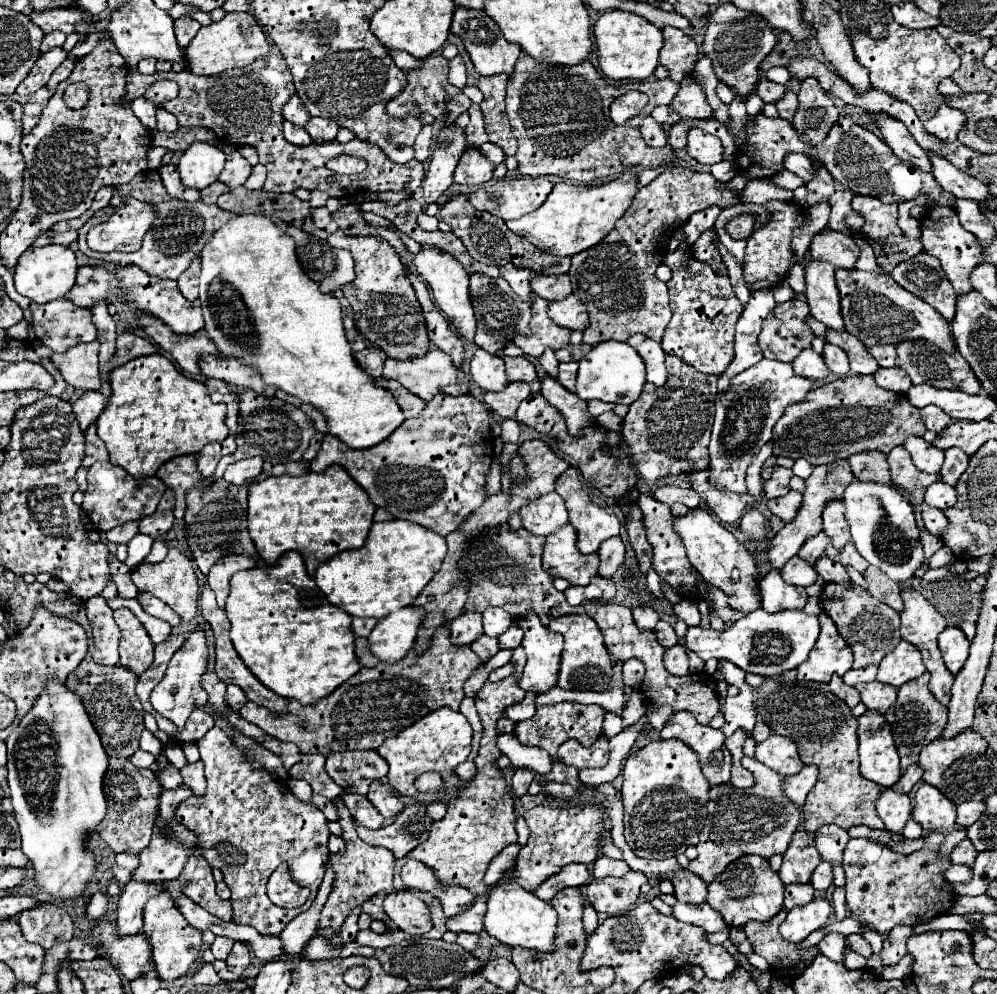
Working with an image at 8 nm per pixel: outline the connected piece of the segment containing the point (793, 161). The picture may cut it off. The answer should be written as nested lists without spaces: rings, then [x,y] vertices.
[[[791,153],[791,155],[787,155],[785,165],[787,165],[787,169],[789,169],[789,171],[793,171],[793,173],[795,173],[795,175],[799,175],[799,177],[803,177],[805,181],[809,181],[809,179],[811,179],[813,169],[811,169],[811,161],[807,159],[807,155]]]

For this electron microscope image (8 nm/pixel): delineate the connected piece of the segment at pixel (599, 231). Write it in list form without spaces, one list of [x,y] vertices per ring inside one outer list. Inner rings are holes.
[[[623,173],[619,179],[605,185],[571,185],[557,183],[547,197],[547,203],[521,219],[507,221],[507,227],[519,237],[527,237],[539,251],[557,257],[573,257],[607,237],[615,221],[623,217],[637,193],[637,179],[633,173]]]

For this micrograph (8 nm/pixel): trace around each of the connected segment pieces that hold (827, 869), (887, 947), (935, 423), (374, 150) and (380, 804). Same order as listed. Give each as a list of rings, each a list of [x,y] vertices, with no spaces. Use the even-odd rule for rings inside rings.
[[[827,861],[819,863],[819,867],[813,871],[811,885],[815,889],[823,889],[823,891],[827,891],[833,885],[833,867],[831,867],[831,863],[827,863]]]
[[[899,925],[899,927],[891,929],[891,933],[887,935],[887,939],[883,943],[883,949],[879,953],[883,965],[897,965],[903,959],[903,955],[907,953],[905,951],[905,941],[911,933],[913,933],[913,927],[907,927],[907,925]]]
[[[935,405],[921,409],[921,419],[927,425],[927,429],[935,431],[935,433],[939,433],[941,429],[945,429],[949,425],[949,415],[945,411],[939,411],[939,407],[935,407]]]
[[[271,47],[267,55],[259,57],[255,63],[243,67],[243,69],[229,69],[223,71],[221,75],[211,75],[211,77],[203,77],[203,75],[195,75],[187,69],[175,73],[175,71],[163,71],[163,73],[153,73],[153,75],[143,75],[137,69],[127,73],[127,105],[133,103],[133,99],[141,97],[147,87],[151,83],[155,83],[157,79],[173,79],[179,85],[179,95],[173,101],[165,103],[165,109],[169,113],[173,113],[179,119],[179,125],[183,127],[207,127],[211,131],[215,131],[215,135],[223,141],[223,143],[231,143],[231,145],[253,145],[259,151],[259,163],[267,167],[267,181],[265,181],[265,191],[273,191],[273,193],[293,193],[295,189],[303,187],[303,189],[319,189],[325,191],[331,197],[347,197],[347,195],[355,195],[361,191],[407,191],[413,193],[415,189],[421,187],[421,181],[425,177],[425,165],[419,161],[409,161],[405,165],[397,165],[391,159],[387,159],[387,155],[377,147],[371,145],[367,141],[359,141],[353,139],[349,143],[339,143],[339,141],[330,141],[327,143],[315,143],[309,147],[295,147],[295,145],[283,139],[283,115],[281,109],[283,105],[293,97],[295,87],[293,87],[293,79],[291,79],[291,71],[285,65],[285,59],[281,55],[281,51],[277,47]],[[339,155],[359,155],[367,161],[367,169],[361,175],[337,175],[333,171],[329,171],[325,167],[325,163],[333,157]]]
[[[375,781],[371,783],[371,789],[367,793],[367,799],[375,805],[375,809],[385,817],[385,819],[395,819],[395,815],[399,811],[403,811],[403,801],[401,797],[395,795],[395,791],[385,785],[383,781]]]

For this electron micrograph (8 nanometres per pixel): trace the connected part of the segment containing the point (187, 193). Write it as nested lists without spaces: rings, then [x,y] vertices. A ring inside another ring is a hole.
[[[173,163],[163,165],[163,167],[159,169],[159,173],[161,173],[163,185],[165,185],[165,189],[167,189],[167,193],[169,193],[171,197],[183,199],[183,201],[199,201],[199,197],[201,197],[199,191],[197,191],[197,189],[189,189],[189,187],[185,187],[185,185],[181,183],[179,171],[177,171],[177,167],[175,167]]]

